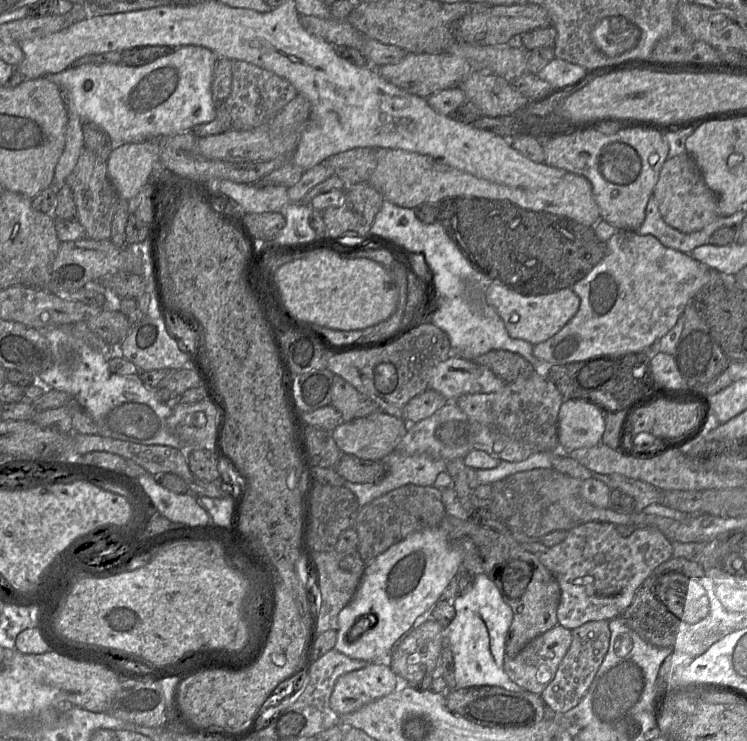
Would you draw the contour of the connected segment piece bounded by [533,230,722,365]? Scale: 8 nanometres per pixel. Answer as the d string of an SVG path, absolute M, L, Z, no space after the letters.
M617 230L606 242L606 255L572 290L580 298L575 316L553 337L534 345L533 354L549 364L567 364L644 351L665 336L683 314L695 294L715 275L722 275L696 261L690 254L666 248L652 235Z

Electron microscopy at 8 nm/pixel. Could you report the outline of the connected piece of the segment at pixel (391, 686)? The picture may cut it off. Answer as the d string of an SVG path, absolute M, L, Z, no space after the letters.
M390 656L381 662L368 663L366 667L346 673L336 681L330 697L330 706L338 715L357 711L364 705L395 691L397 675L390 668Z

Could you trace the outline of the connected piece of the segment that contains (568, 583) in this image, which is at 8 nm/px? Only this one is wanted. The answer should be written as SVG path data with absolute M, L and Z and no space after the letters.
M588 522L568 530L562 542L538 554L538 558L555 576L561 589L561 600L557 609L558 624L573 630L590 621L618 617L631 604L644 580L672 555L672 542L656 529L635 529L629 536L623 537L611 523Z

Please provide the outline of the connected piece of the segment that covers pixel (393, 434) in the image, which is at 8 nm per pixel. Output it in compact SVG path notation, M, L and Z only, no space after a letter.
M377 411L342 422L331 434L343 455L382 460L396 449L408 427L409 424L403 418Z

